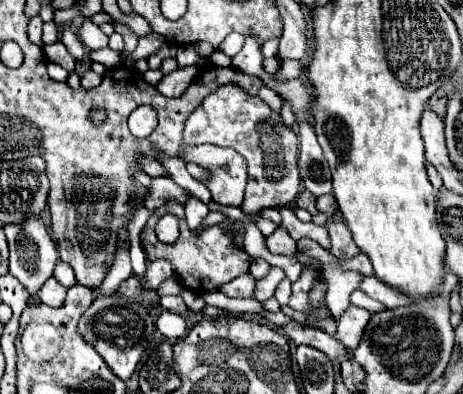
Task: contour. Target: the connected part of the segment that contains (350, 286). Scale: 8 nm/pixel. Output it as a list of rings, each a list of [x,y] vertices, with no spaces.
[[[309,238],[299,240],[299,252],[305,252],[307,256],[317,258],[323,264],[323,276],[327,280],[325,300],[327,300],[327,306],[329,306],[329,312],[333,314],[333,318],[339,320],[349,306],[351,292],[363,280],[363,274],[351,274],[351,270],[339,270],[339,266],[335,266],[337,258],[331,256],[327,250],[323,250],[317,242],[313,242]]]

